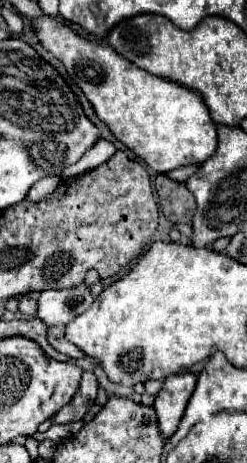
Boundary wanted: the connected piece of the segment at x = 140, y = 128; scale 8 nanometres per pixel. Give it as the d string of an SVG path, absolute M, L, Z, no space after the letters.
M53 16L35 18L35 20L31 20L31 26L33 26L39 42L43 44L43 48L47 52L51 52L65 66L65 70L77 82L77 86L81 88L85 98L93 104L93 110L99 116L99 120L109 126L113 136L123 146L133 150L135 156L143 158L149 168L165 174L165 172L175 170L179 166L201 164L203 160L207 160L215 152L217 126L207 116L207 106L203 104L203 100L199 100L199 96L195 96L195 92L191 92L189 88L177 86L171 80L155 78L149 72L143 72L141 68L137 68L129 60L123 60L123 56L117 54L107 42L95 42L95 40L85 38L85 36L79 36L67 22L63 24Z

